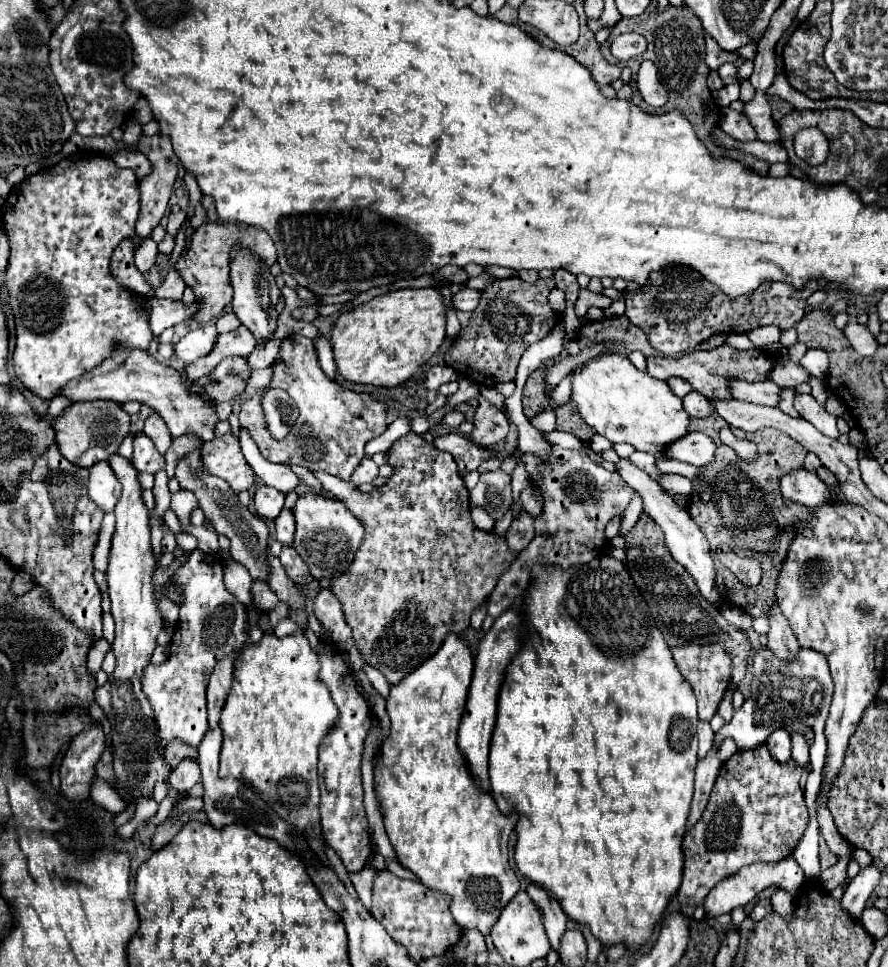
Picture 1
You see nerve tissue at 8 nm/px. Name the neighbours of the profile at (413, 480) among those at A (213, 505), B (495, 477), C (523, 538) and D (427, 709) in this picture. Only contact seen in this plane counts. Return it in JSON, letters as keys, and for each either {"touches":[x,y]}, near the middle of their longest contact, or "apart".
{"A":"apart","B":{"touches":[469,497]},"C":{"touches":[508,546]},"D":{"touches":[426,660]}}

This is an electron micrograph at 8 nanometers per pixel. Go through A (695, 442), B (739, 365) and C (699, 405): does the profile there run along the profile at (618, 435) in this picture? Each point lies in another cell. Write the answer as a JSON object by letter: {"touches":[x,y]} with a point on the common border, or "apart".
{"A":{"touches":[669,442]},"B":{"touches":[654,376]},"C":{"touches":[684,408]}}

